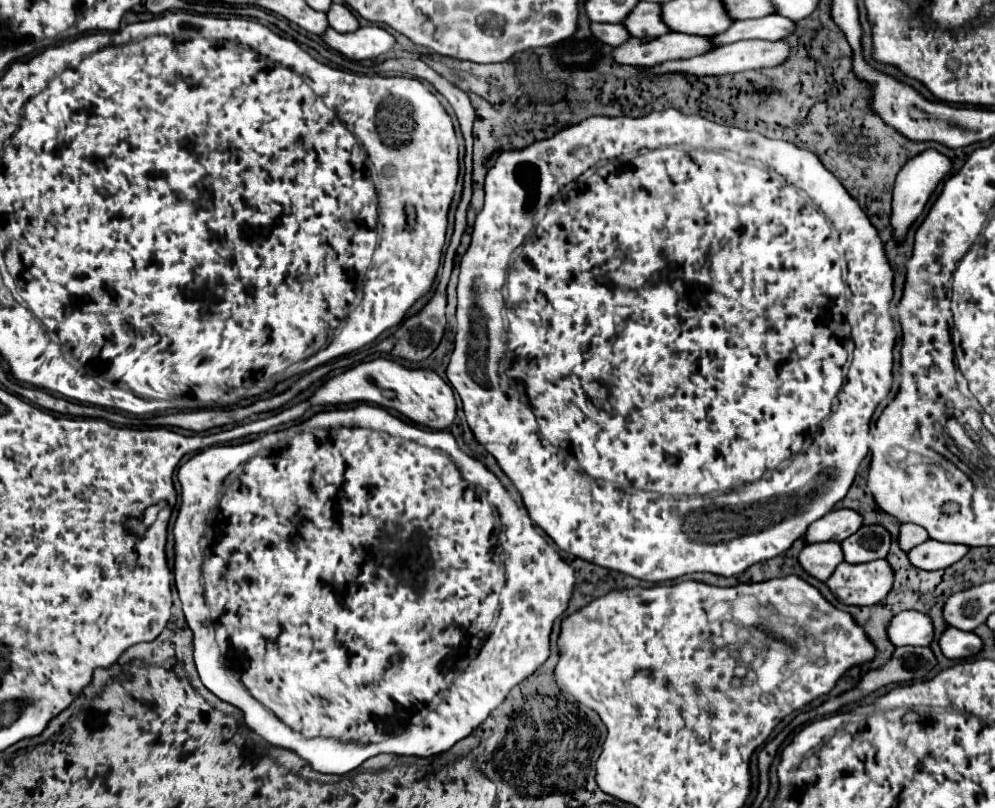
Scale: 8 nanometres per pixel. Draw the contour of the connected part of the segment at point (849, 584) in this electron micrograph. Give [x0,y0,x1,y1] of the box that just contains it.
[829,559,895,605]

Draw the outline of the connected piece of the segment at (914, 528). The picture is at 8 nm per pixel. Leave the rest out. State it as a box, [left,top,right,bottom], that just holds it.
[899,523,929,551]

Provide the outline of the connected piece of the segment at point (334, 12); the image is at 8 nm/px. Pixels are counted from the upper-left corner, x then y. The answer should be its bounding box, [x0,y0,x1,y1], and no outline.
[327,5,359,33]

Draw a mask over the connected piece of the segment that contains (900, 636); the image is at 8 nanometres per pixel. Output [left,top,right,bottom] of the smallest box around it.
[887,611,933,647]

